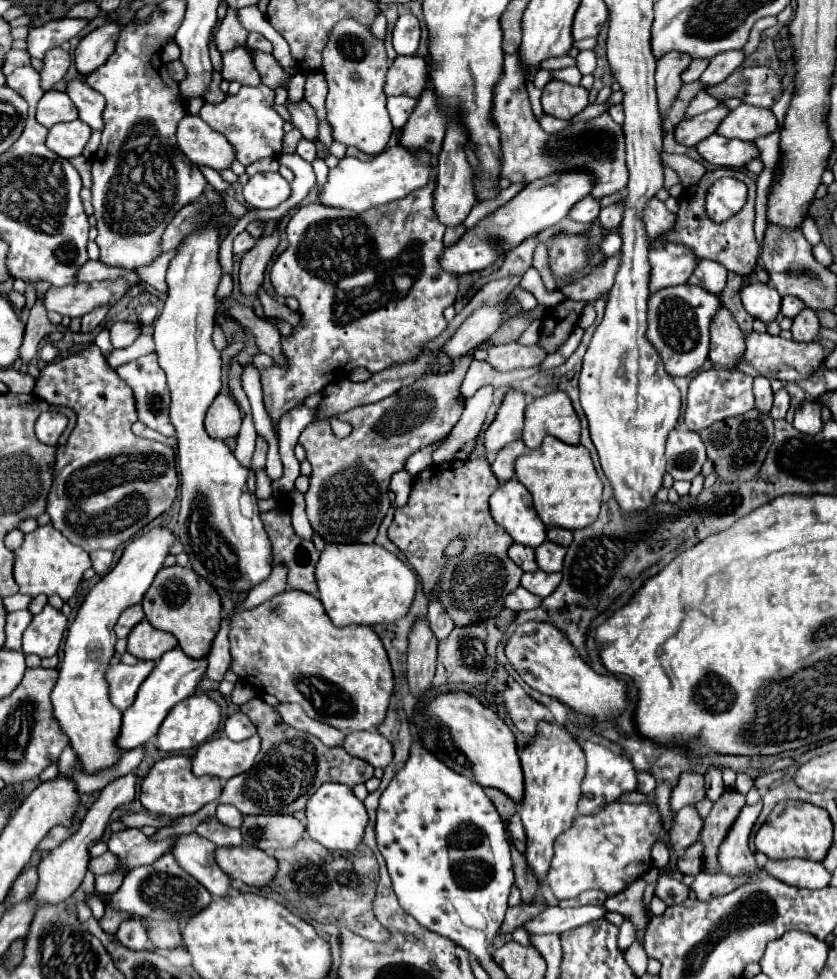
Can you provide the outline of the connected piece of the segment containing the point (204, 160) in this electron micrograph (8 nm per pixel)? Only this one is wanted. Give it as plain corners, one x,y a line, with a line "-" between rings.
185,115
179,121
177,147
191,163
209,165
215,171
231,167
235,159
233,145
197,115

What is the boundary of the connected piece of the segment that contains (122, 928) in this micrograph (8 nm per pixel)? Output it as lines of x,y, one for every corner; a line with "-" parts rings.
127,919
127,921
123,921
119,925
119,931
115,935
129,949
141,951
141,949
149,947
149,935
147,935
143,923
139,923
139,919

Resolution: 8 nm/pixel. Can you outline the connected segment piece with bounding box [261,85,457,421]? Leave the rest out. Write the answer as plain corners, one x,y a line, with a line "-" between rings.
427,85
417,97
415,111
399,137
399,145
407,151
425,151
431,155
431,179
427,187
411,191
405,199
373,207
363,213
313,203
297,209
291,217
287,225
289,247
273,263
271,283
283,297
295,297
299,301
301,323
293,329
293,335
281,339
287,367
273,365
261,373
265,409
271,413
271,419
279,421
283,413
295,405
301,405
305,397
323,391
323,387
333,381
337,369
343,369
345,365
363,365
369,373
379,373
395,363
399,365
415,359
427,341
439,337
447,329
443,311
453,305
457,297
457,277
443,271
439,265
439,257
443,253
443,233
447,227
435,219
435,211
431,207
431,191
435,191
435,163
445,131
447,121
439,115
439,107
435,107
435,91

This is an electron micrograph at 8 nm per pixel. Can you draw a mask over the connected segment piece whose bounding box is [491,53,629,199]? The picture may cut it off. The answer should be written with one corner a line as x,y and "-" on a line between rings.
505,53
503,59
503,79
499,79
499,87
495,87
495,111
491,111
495,127
499,127
503,151
503,167
499,171
501,177
509,179
511,183
529,185
531,181
553,173
587,171
593,177
593,189
589,195
595,199
625,189
629,171
625,163
623,127
605,111
589,121
567,123
559,135
545,133
533,117
529,95
523,87
523,75
519,75
519,57

